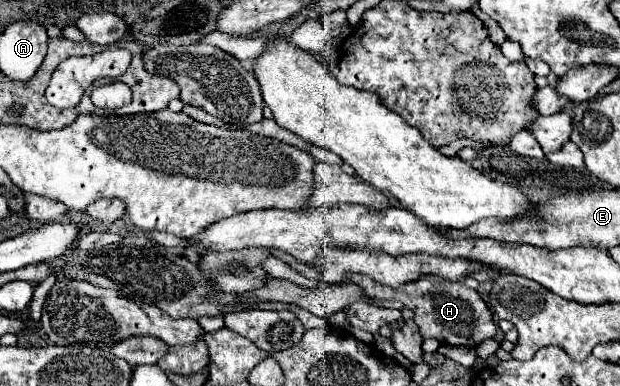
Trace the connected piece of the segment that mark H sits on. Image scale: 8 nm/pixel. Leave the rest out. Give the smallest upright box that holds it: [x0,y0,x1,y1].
[347,273,495,347]

